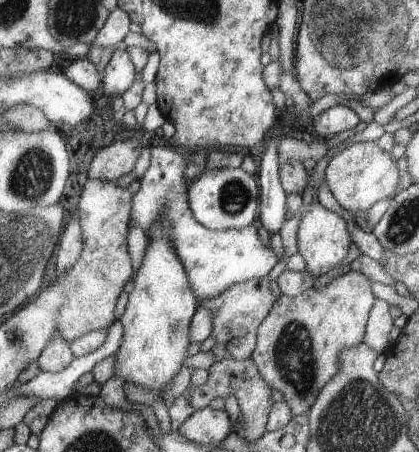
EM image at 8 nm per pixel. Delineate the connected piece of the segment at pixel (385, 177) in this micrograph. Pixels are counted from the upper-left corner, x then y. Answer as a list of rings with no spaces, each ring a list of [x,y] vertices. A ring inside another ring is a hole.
[[[365,140],[337,153],[327,164],[325,180],[345,210],[352,214],[366,212],[376,202],[390,200],[403,190],[402,187],[398,187],[400,172],[396,162],[397,160],[392,159],[388,151],[382,150],[376,141]]]

